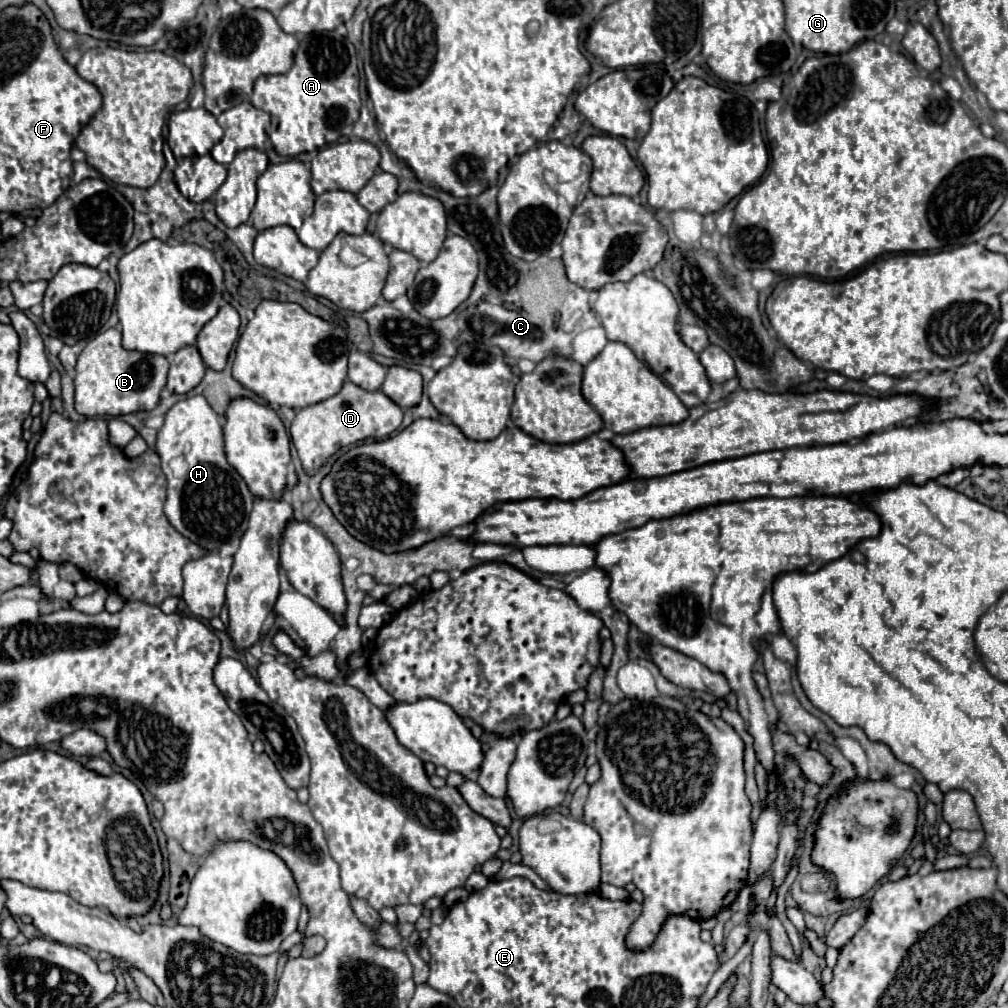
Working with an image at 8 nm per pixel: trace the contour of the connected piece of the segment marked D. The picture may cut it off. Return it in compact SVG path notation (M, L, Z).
M347 380L339 394L297 412L295 420L291 422L291 438L299 452L305 474L315 476L337 450L363 442L367 438L383 440L401 426L401 420L403 410L381 390L367 392Z

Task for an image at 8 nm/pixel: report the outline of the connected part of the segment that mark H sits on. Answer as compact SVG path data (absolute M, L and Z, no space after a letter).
M203 396L185 398L165 414L155 452L167 476L165 514L179 534L209 552L245 534L253 496L239 472L225 458L219 416Z

